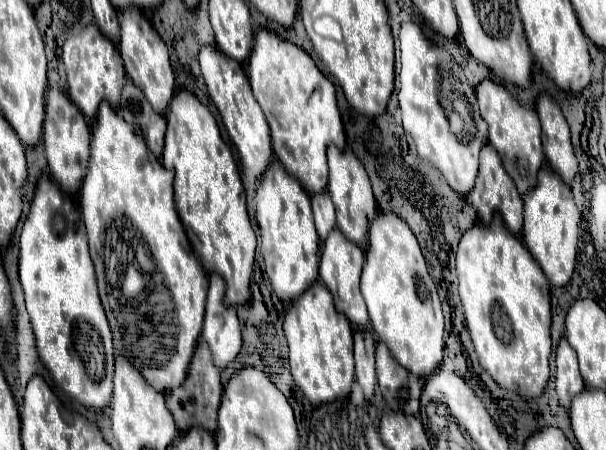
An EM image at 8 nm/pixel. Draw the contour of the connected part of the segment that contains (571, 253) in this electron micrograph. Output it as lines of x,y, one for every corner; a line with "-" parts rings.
543,168
539,172
539,182
533,190
523,196
525,202
525,228
523,242
537,264
543,268
551,286
565,286
571,280
577,256
577,232
579,232
579,212
573,202
571,188
551,170

